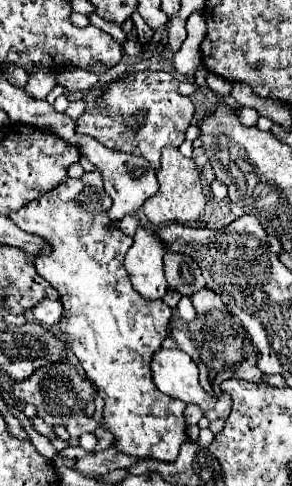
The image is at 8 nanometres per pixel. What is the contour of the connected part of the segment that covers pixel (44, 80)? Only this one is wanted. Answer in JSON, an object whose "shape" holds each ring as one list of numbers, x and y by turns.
{"shape":[[35,67,35,71,29,75,25,91,35,99,45,99,53,87,55,87,55,73,45,67]]}

